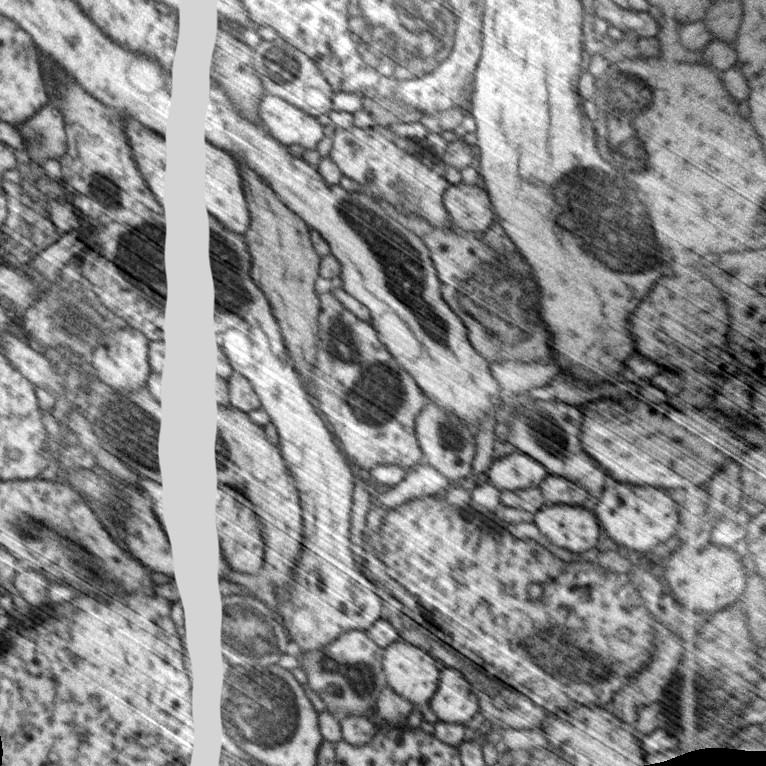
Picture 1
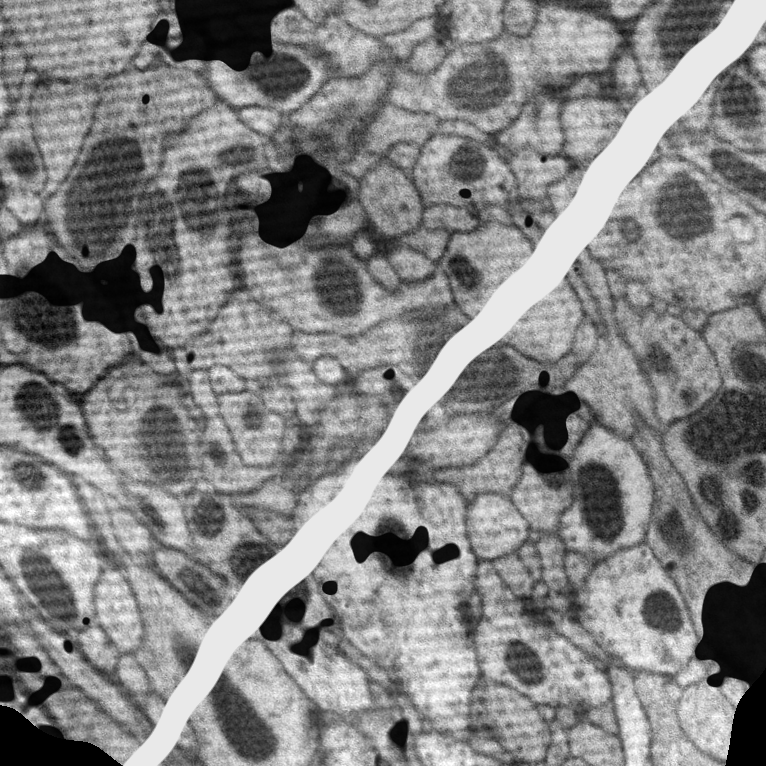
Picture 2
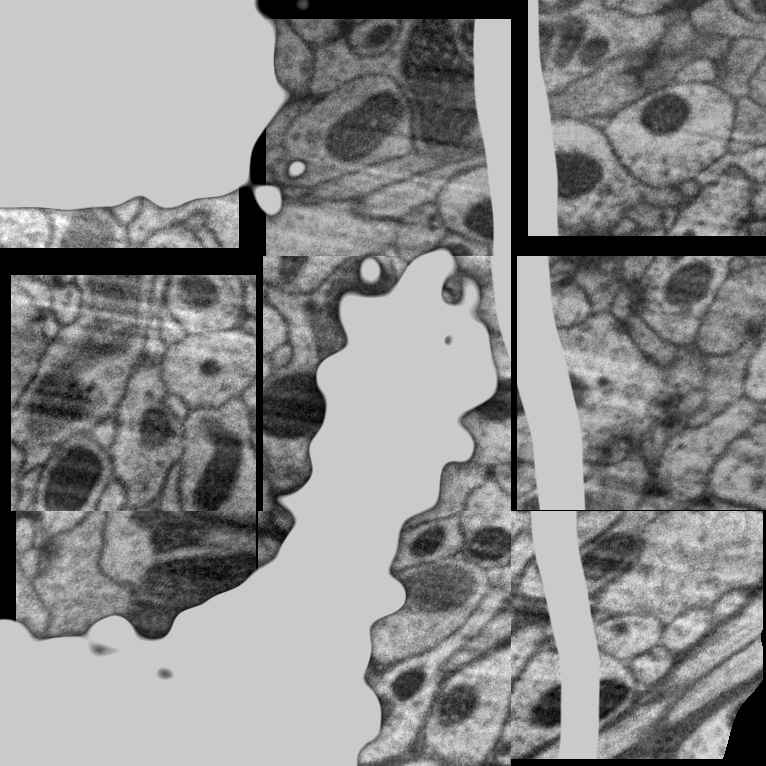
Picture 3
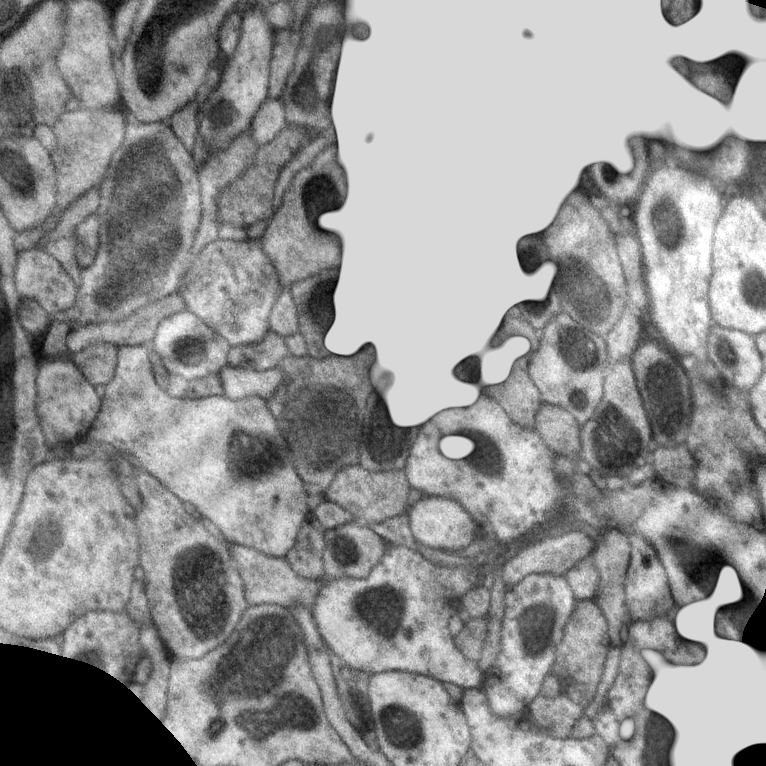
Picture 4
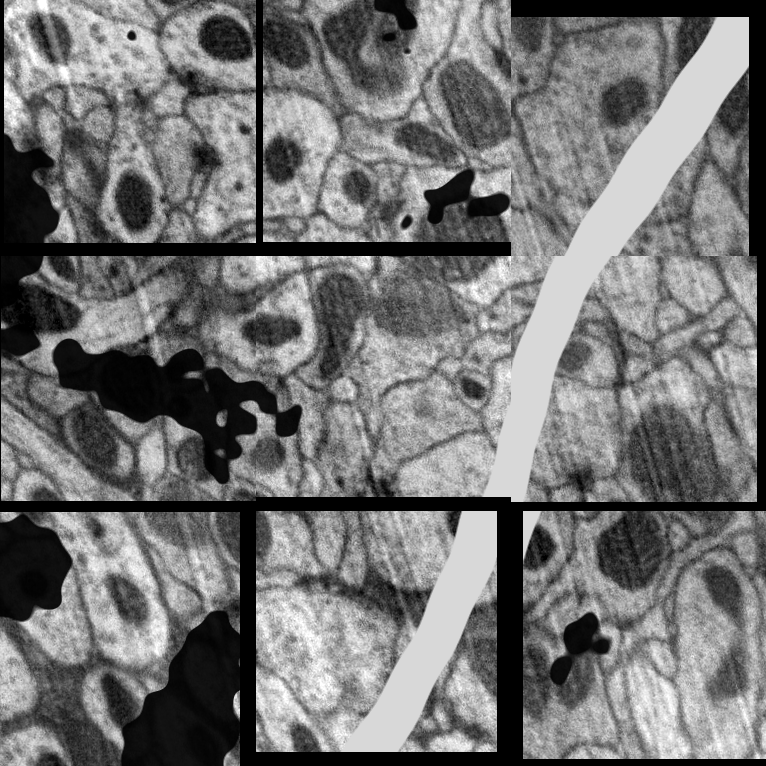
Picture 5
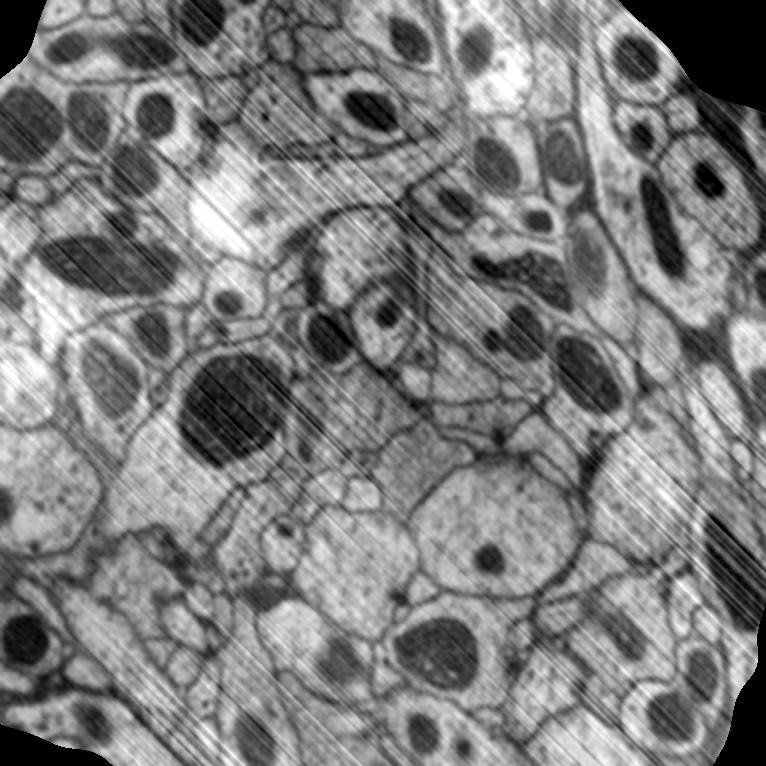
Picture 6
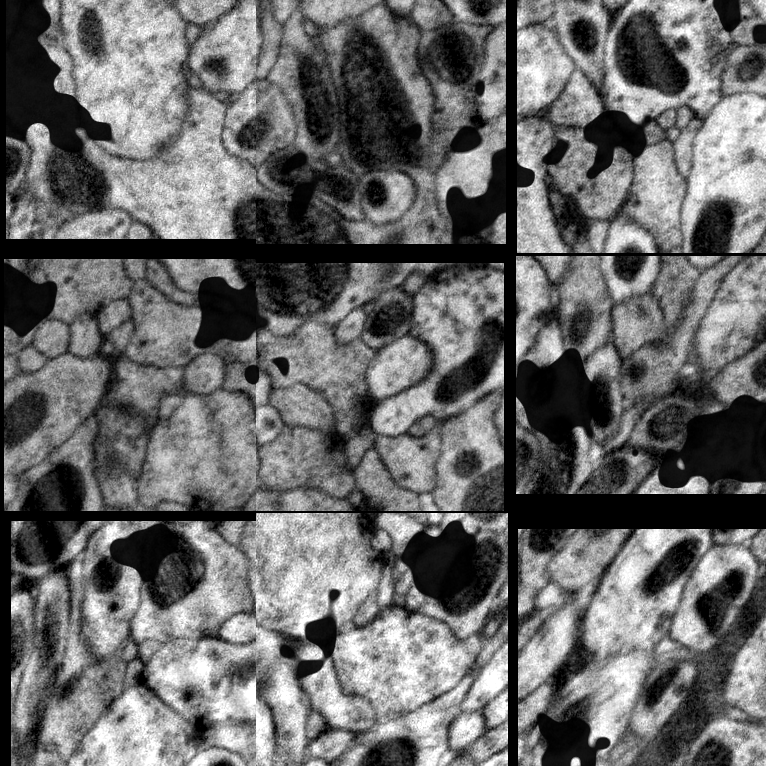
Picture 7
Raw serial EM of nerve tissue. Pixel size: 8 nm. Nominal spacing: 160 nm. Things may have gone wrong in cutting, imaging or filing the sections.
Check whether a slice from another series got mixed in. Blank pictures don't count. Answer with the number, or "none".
1

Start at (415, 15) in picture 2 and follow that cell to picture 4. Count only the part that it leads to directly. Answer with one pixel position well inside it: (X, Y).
(86, 140)

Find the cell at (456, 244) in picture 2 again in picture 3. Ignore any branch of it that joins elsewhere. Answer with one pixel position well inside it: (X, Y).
(296, 251)

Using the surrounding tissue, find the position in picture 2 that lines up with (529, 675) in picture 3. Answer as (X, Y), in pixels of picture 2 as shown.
(80, 564)

